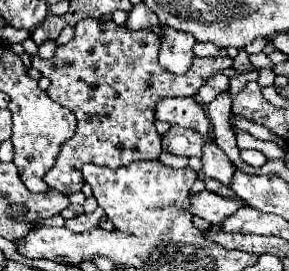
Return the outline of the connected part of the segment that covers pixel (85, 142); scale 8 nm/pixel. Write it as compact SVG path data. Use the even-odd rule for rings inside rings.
M83 18L83 20L77 22L77 26L75 26L75 38L73 38L69 44L59 46L57 52L55 52L55 56L53 56L51 60L43 60L43 58L39 58L39 56L33 56L33 58L31 58L33 68L37 68L43 76L47 76L47 78L51 80L51 86L49 86L49 90L47 90L49 98L55 100L55 102L61 104L61 106L67 106L67 108L77 116L77 130L75 130L73 138L69 138L69 140L61 146L61 150L59 150L59 154L57 154L57 160L55 160L55 166L45 174L45 182L47 182L49 188L61 190L61 192L67 194L67 196L73 194L73 192L79 192L81 186L83 186L81 166L83 166L85 162L103 164L103 166L109 166L109 168L119 168L119 166L127 166L127 164L131 164L131 162L135 162L135 160L155 160L155 158L159 158L159 152L161 152L161 136L159 136L159 132L157 132L157 128L155 128L155 106L157 106L157 102L163 100L163 98L171 98L171 96L195 96L195 92L201 88L201 84L207 82L207 78L211 78L215 72L223 72L225 68L231 68L231 66L233 66L233 60L231 60L229 56L227 56L227 58L223 58L223 56L217 56L217 58L195 58L195 60L193 60L193 66L189 68L187 74L175 76L175 74L169 74L167 70L163 70L163 68L159 66L159 60L157 60L159 44L161 44L161 42L159 42L159 38L157 38L153 32L149 32L149 34L145 34L145 30L131 32L131 30L125 30L125 26L117 26L113 20L103 22L103 20L99 20L99 18Z

